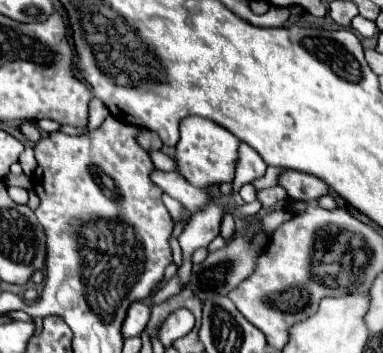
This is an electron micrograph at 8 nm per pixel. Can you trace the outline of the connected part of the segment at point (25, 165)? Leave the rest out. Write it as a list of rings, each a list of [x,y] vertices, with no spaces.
[[[30,147],[24,149],[24,153],[20,155],[20,163],[22,163],[22,169],[26,175],[32,175],[32,171],[36,169],[36,159],[34,159],[34,151]]]

